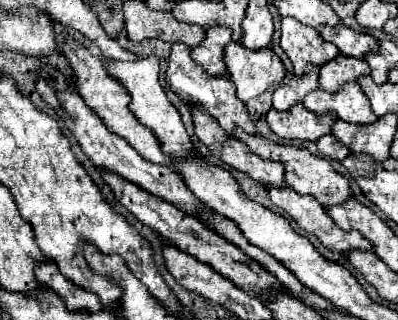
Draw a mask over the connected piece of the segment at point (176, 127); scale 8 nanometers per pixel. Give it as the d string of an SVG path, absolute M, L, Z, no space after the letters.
M156 56L140 58L138 62L110 60L108 68L110 68L110 74L118 76L118 80L122 80L122 84L126 84L126 90L132 94L130 110L138 116L138 120L142 120L142 124L146 124L158 136L158 140L162 140L162 148L166 148L166 152L170 152L170 156L178 156L178 152L188 152L190 148L194 148L194 144L190 142L190 136L186 134L186 128L182 124L178 110L170 104L170 100L166 98L160 82L158 82L160 68L158 68Z

